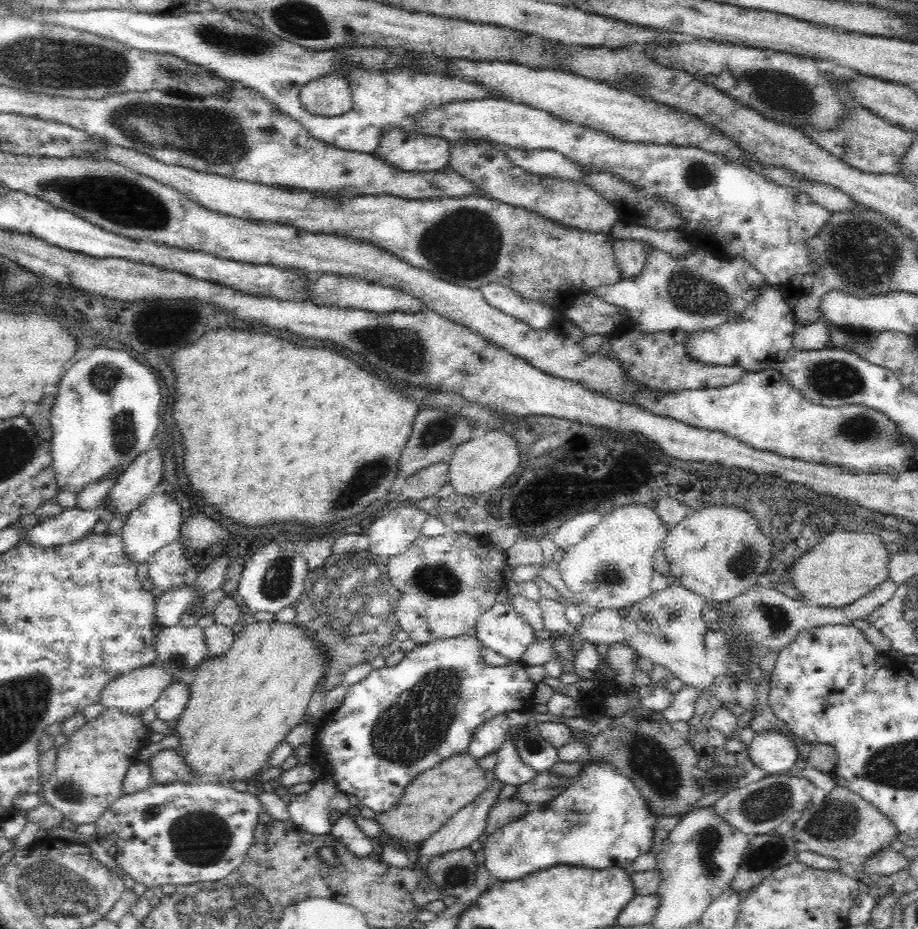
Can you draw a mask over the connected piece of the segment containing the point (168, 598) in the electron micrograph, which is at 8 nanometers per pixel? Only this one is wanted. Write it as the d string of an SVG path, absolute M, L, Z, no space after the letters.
M194 584L192 586L182 585L156 597L154 615L156 615L157 624L160 627L179 624L182 615L197 602L196 596L202 597L203 595L198 592Z

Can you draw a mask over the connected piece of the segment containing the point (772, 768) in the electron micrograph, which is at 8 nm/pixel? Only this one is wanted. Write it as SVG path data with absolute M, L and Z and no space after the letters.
M774 729L759 733L748 746L748 756L754 766L763 768L771 775L785 773L788 768L796 766L798 753L791 739Z

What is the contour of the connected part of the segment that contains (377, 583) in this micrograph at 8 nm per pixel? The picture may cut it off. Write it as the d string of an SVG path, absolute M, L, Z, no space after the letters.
M369 551L333 555L323 570L317 574L307 574L300 598L293 604L293 622L306 631L316 647L322 649L324 670L318 680L316 693L335 689L336 684L340 684L340 674L362 662L371 662L376 656L374 650L380 650L380 644L368 638L376 636L374 630L378 632L385 626L388 644L396 638L400 630L395 617L399 599L400 591L390 582L385 560Z

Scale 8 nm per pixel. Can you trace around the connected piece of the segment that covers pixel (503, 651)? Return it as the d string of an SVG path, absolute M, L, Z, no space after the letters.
M495 602L477 620L473 635L486 646L509 661L519 661L528 644L534 641L534 629L524 622L513 605Z

